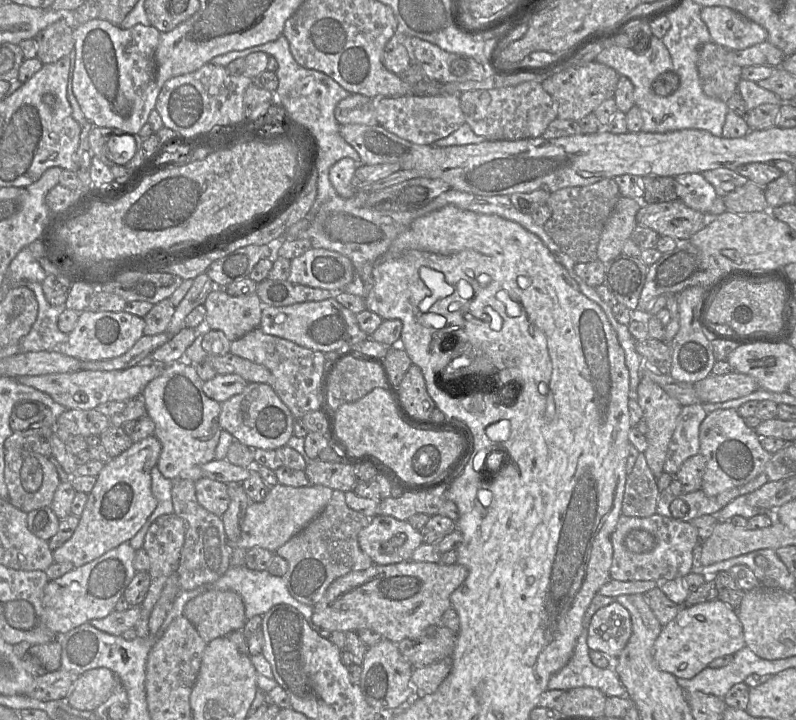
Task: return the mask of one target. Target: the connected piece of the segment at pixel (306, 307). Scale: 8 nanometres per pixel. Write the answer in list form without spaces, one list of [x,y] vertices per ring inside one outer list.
[[[331,297],[321,301],[274,307],[263,303],[259,328],[266,334],[288,339],[313,351],[351,351],[351,347],[369,336],[360,329],[355,314]]]

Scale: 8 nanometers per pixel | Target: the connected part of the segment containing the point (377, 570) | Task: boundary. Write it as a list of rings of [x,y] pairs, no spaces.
[[[412,560],[387,565],[374,564],[365,570],[352,571],[335,579],[321,600],[313,607],[312,621],[329,631],[370,629],[397,644],[403,639],[417,639],[441,624],[443,613],[451,607],[450,595],[467,578],[468,569],[458,563],[443,565]]]

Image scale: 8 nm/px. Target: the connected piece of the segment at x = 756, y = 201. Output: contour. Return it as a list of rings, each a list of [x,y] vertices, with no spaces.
[[[751,181],[737,187],[722,197],[726,211],[734,213],[751,213],[767,211],[768,204],[764,187]]]

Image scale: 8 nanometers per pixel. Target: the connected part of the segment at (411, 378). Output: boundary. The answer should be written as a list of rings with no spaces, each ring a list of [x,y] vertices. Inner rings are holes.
[[[410,365],[397,389],[409,414],[417,419],[430,420],[436,405],[427,392],[423,374],[418,366]]]

